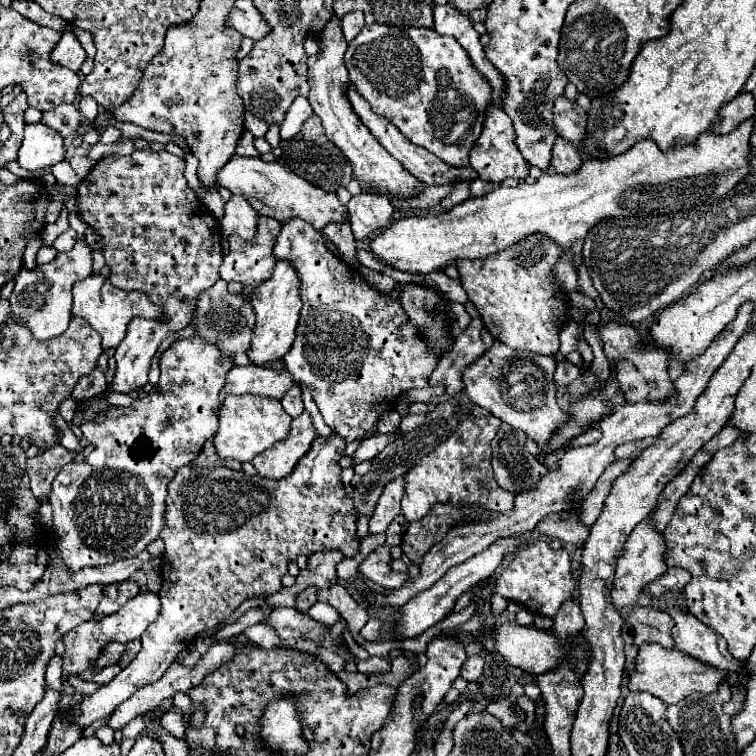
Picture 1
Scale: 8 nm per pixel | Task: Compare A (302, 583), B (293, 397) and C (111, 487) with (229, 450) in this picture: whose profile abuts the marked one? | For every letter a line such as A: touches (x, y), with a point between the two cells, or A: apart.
A: apart
B: touches (285, 410)
C: touches (217, 420)

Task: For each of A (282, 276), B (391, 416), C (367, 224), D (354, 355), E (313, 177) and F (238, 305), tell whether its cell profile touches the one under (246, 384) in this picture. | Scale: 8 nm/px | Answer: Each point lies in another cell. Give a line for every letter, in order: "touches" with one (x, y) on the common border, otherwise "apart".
A: touches (257, 365)
B: apart
C: apart
D: touches (290, 373)
E: apart
F: touches (241, 365)

